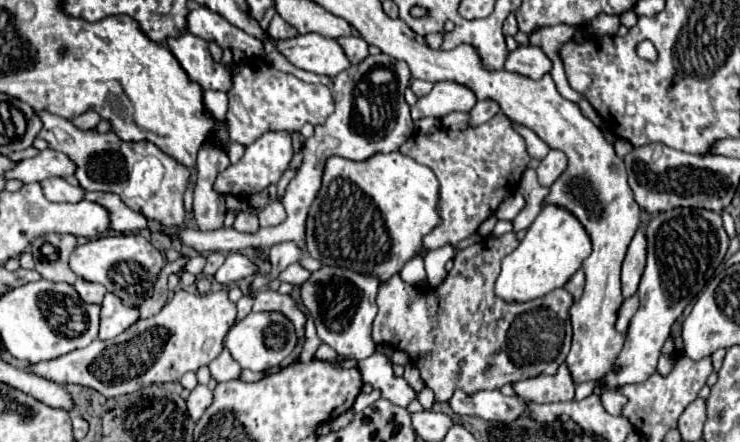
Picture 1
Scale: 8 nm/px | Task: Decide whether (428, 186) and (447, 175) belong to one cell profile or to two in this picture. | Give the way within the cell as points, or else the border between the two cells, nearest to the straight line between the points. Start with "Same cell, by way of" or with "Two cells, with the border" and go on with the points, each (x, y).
Two cells, with the border (404, 155), (409, 156), (418, 164), (428, 166), (438, 179), (439, 198), (437, 213), (440, 216), (441, 222), (437, 225)

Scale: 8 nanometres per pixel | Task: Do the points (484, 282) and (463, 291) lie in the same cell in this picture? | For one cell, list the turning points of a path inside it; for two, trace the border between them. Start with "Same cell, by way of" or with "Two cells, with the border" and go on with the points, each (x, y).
Same cell, by way of (471, 286)

